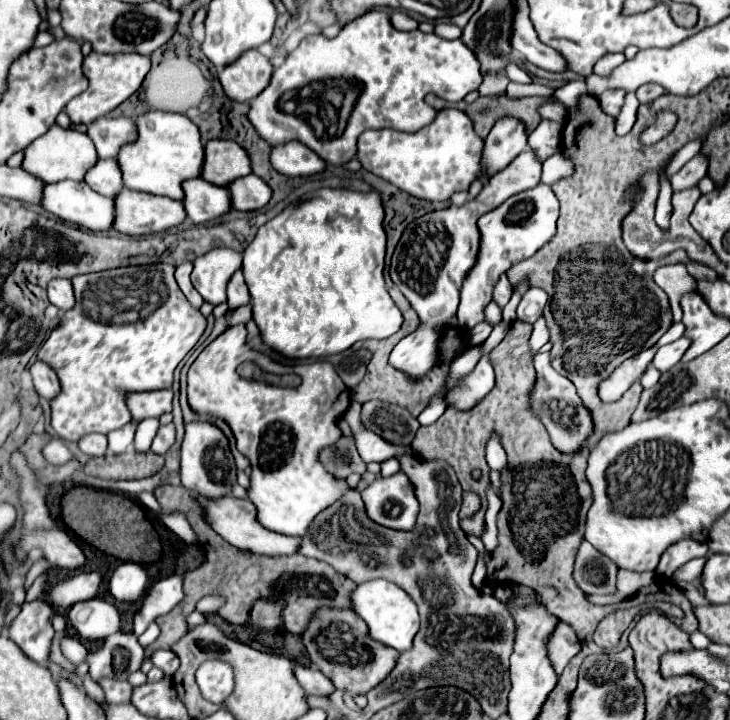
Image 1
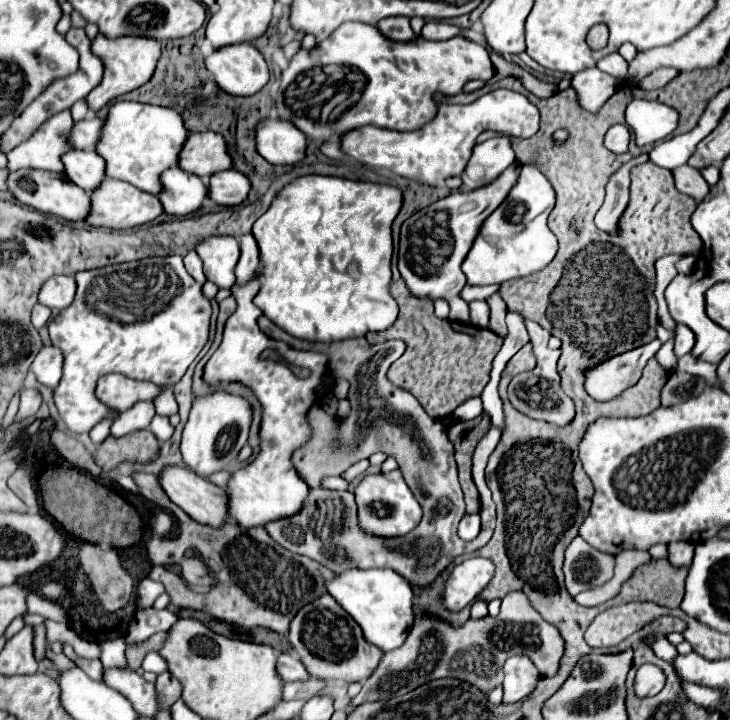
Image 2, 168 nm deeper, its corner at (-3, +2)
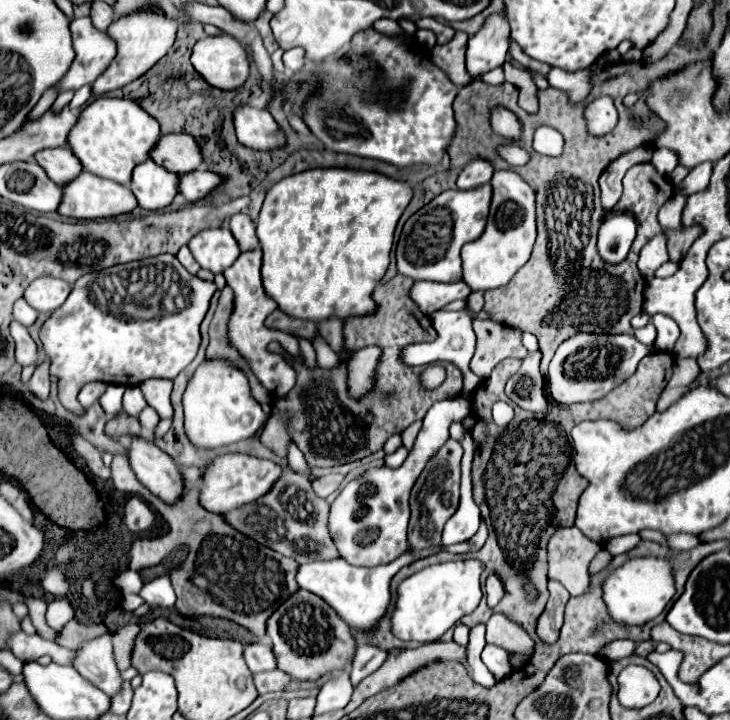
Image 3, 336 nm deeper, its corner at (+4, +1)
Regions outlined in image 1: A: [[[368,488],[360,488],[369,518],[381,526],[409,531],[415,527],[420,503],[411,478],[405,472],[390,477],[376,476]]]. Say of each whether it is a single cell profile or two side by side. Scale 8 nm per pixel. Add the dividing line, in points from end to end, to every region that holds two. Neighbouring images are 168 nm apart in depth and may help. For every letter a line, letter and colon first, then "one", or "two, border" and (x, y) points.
A: one

